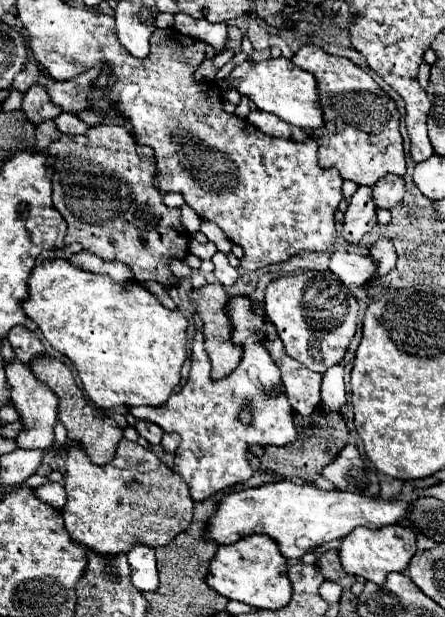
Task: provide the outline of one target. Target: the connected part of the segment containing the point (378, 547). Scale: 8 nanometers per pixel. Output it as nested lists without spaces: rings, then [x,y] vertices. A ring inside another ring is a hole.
[[[388,525],[380,529],[364,529],[364,527],[354,529],[348,537],[342,539],[340,545],[340,561],[346,573],[364,577],[376,585],[382,585],[388,573],[404,571],[414,553],[416,553],[416,535],[412,529],[400,525]]]

